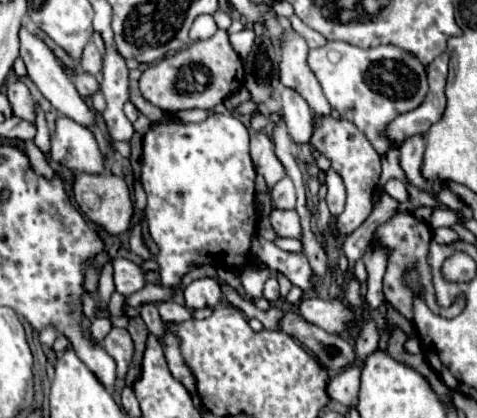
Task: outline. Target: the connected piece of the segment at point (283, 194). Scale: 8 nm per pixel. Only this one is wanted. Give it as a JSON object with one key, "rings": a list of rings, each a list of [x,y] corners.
{"rings":[[[289,177],[281,179],[273,191],[273,207],[275,209],[281,209],[281,211],[287,211],[287,209],[293,209],[295,207],[295,187],[293,187],[293,181]]]}

